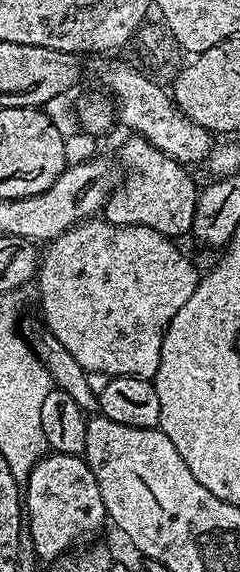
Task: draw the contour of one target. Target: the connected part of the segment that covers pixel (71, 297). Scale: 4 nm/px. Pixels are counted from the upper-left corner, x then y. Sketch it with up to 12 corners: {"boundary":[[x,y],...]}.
{"boundary":[[106,219],[46,246],[42,320],[91,375],[154,378],[199,284]]}

